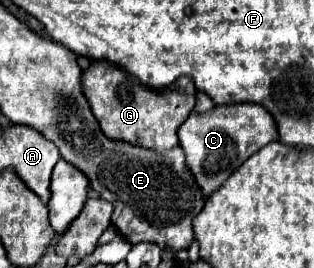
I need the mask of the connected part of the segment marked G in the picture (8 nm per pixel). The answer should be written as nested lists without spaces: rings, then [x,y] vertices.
[[[92,62],[88,70],[84,70],[82,74],[82,90],[90,102],[90,108],[96,116],[96,120],[100,122],[100,128],[102,132],[114,140],[114,142],[128,142],[128,144],[134,144],[134,146],[142,146],[146,150],[152,150],[152,152],[158,152],[158,154],[164,154],[168,150],[172,150],[172,146],[178,146],[178,128],[186,122],[186,118],[190,116],[190,112],[194,110],[194,104],[196,104],[196,86],[192,82],[190,76],[182,76],[180,78],[180,84],[174,84],[170,88],[160,90],[150,90],[146,86],[140,84],[138,78],[134,78],[132,74],[126,74],[124,70],[116,68],[114,64],[110,62]]]

